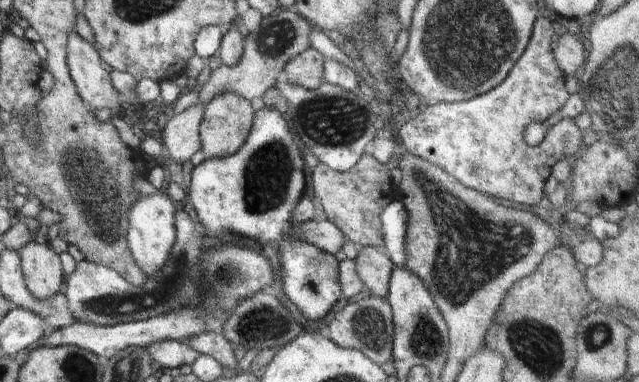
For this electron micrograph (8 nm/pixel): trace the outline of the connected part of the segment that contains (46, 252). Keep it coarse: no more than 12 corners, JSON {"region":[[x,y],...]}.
{"region":[[30,240],[17,254],[25,288],[37,300],[61,292],[65,273],[48,244]]}

